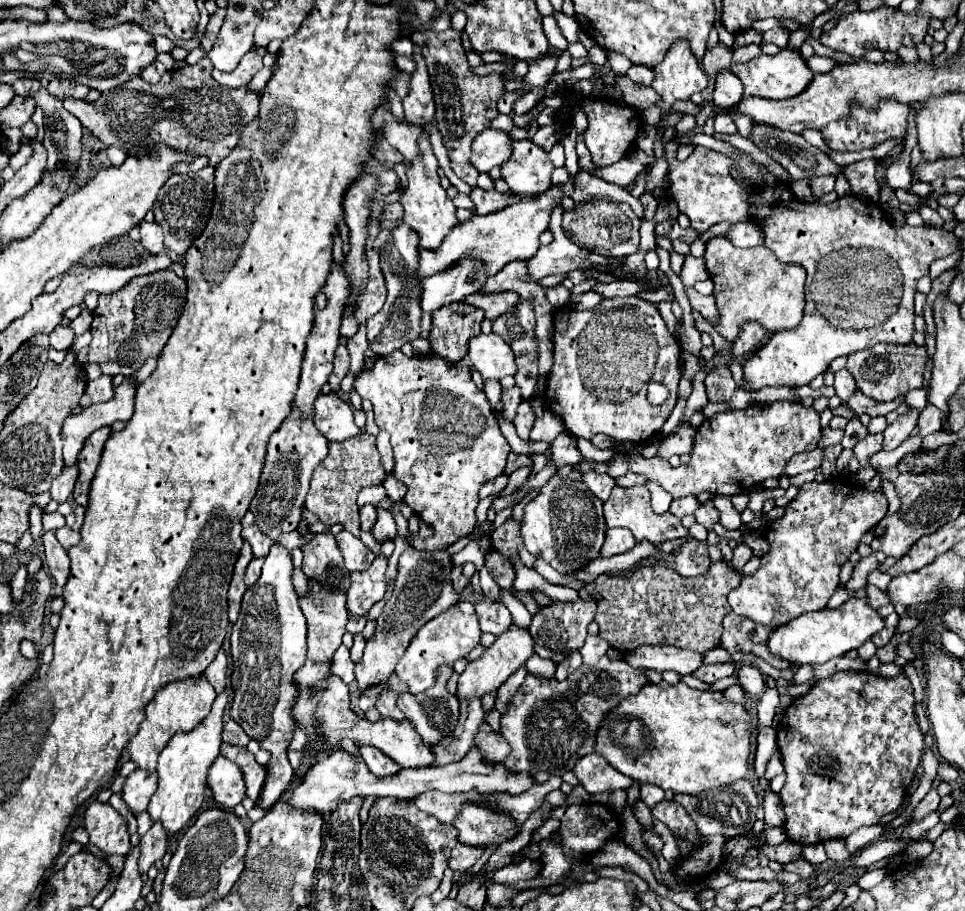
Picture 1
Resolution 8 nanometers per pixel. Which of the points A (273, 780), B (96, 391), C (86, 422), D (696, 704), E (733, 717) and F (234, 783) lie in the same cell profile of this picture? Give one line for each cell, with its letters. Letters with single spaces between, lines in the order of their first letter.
A
B
C
D E
F

